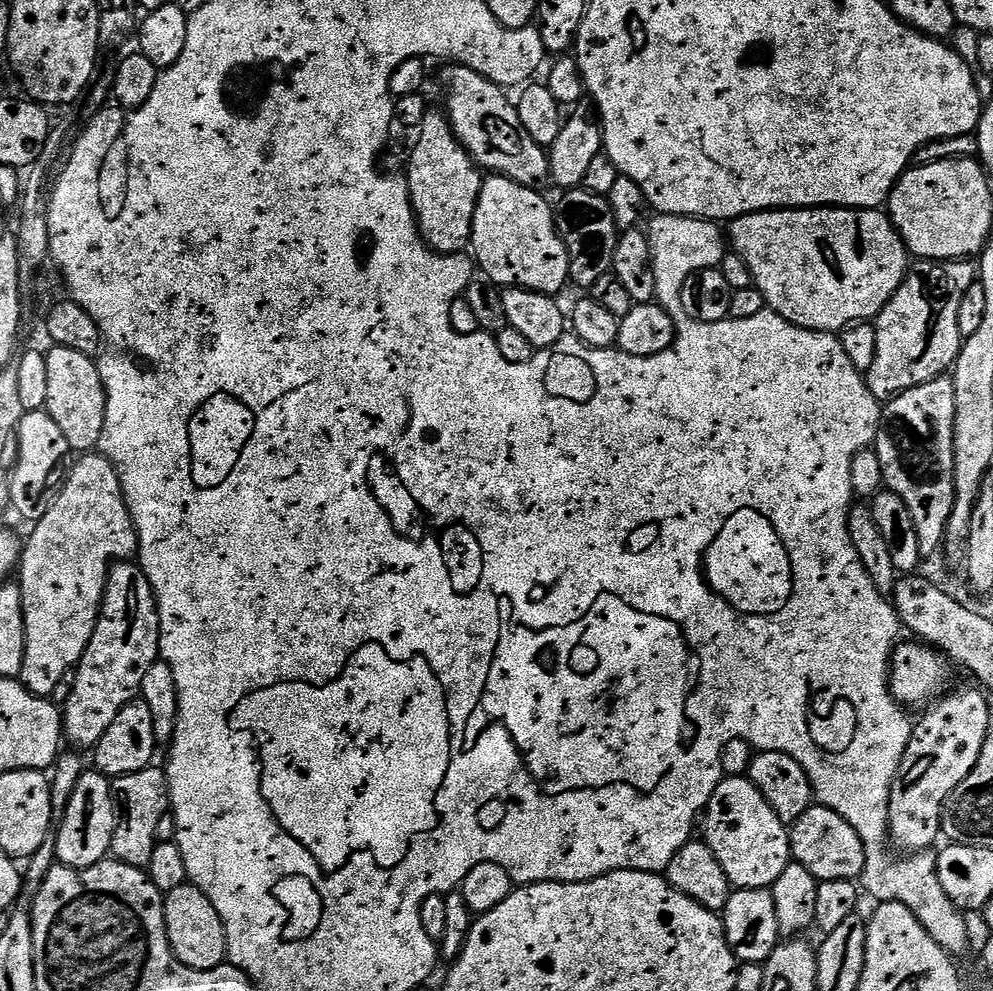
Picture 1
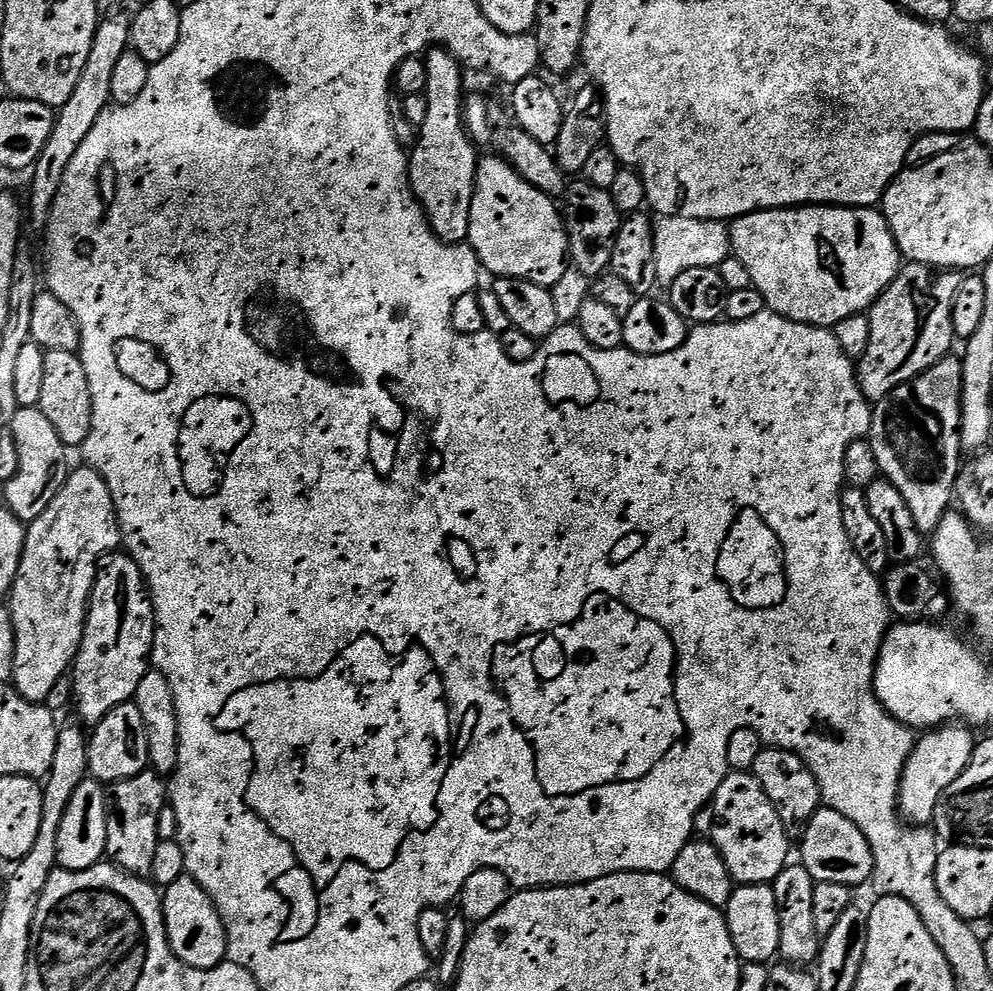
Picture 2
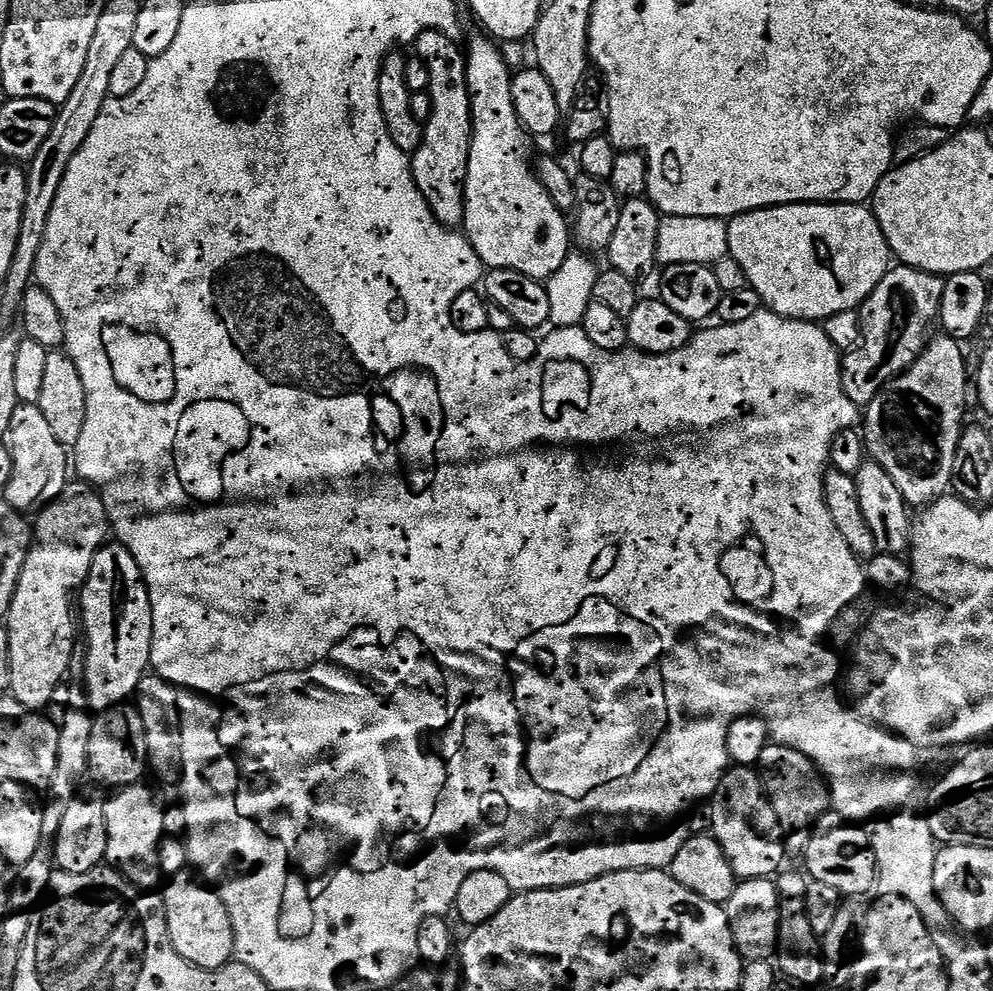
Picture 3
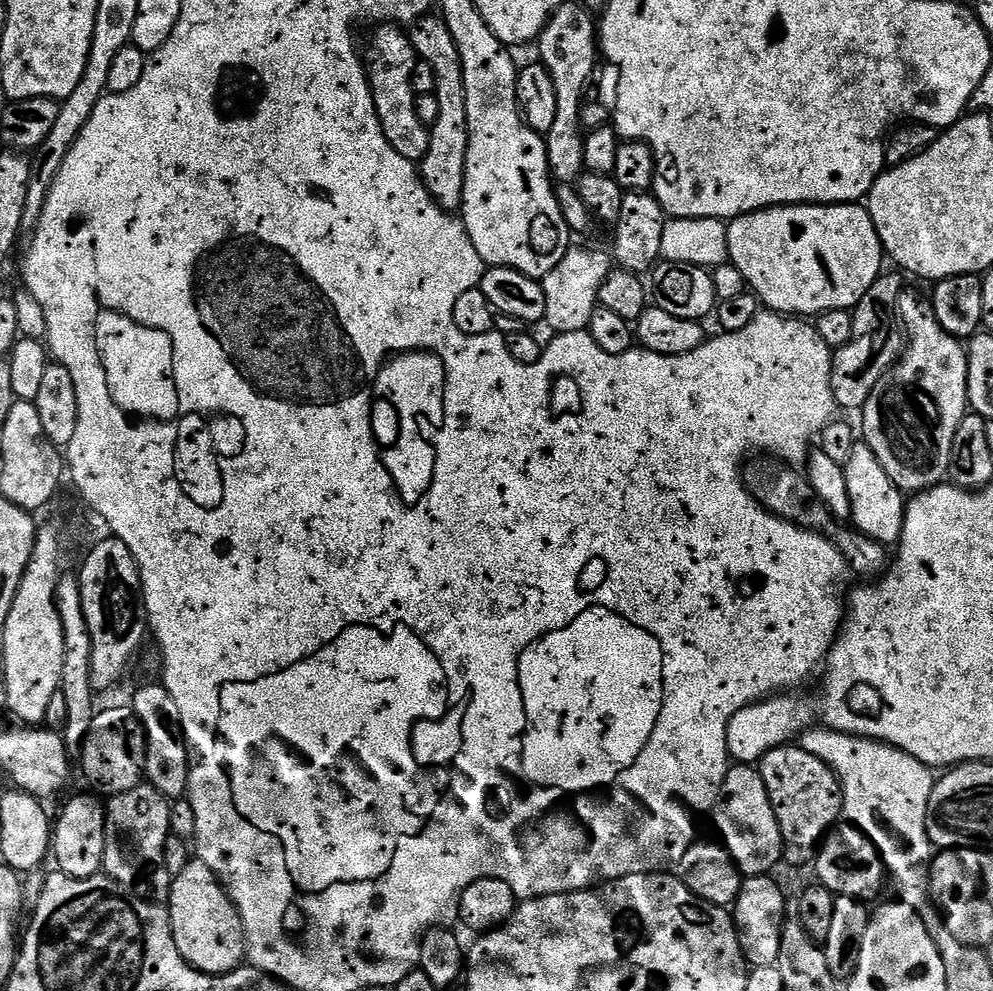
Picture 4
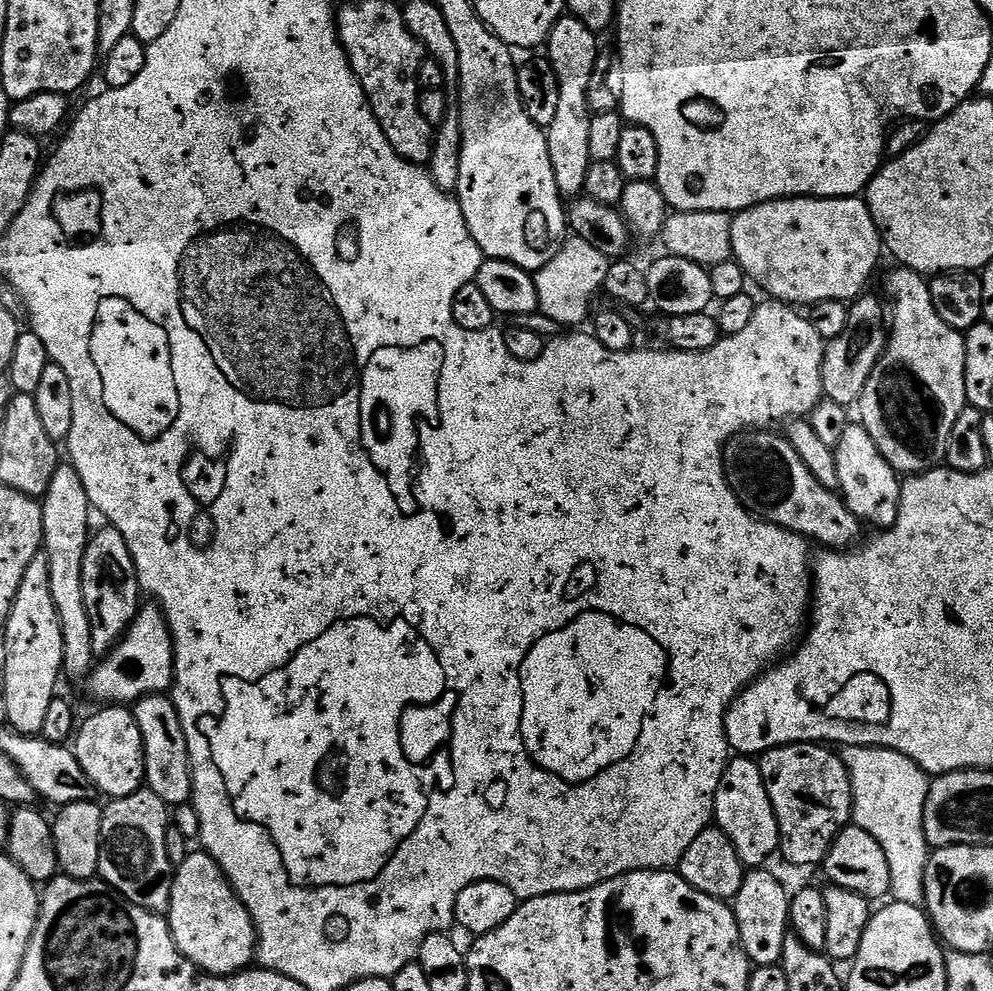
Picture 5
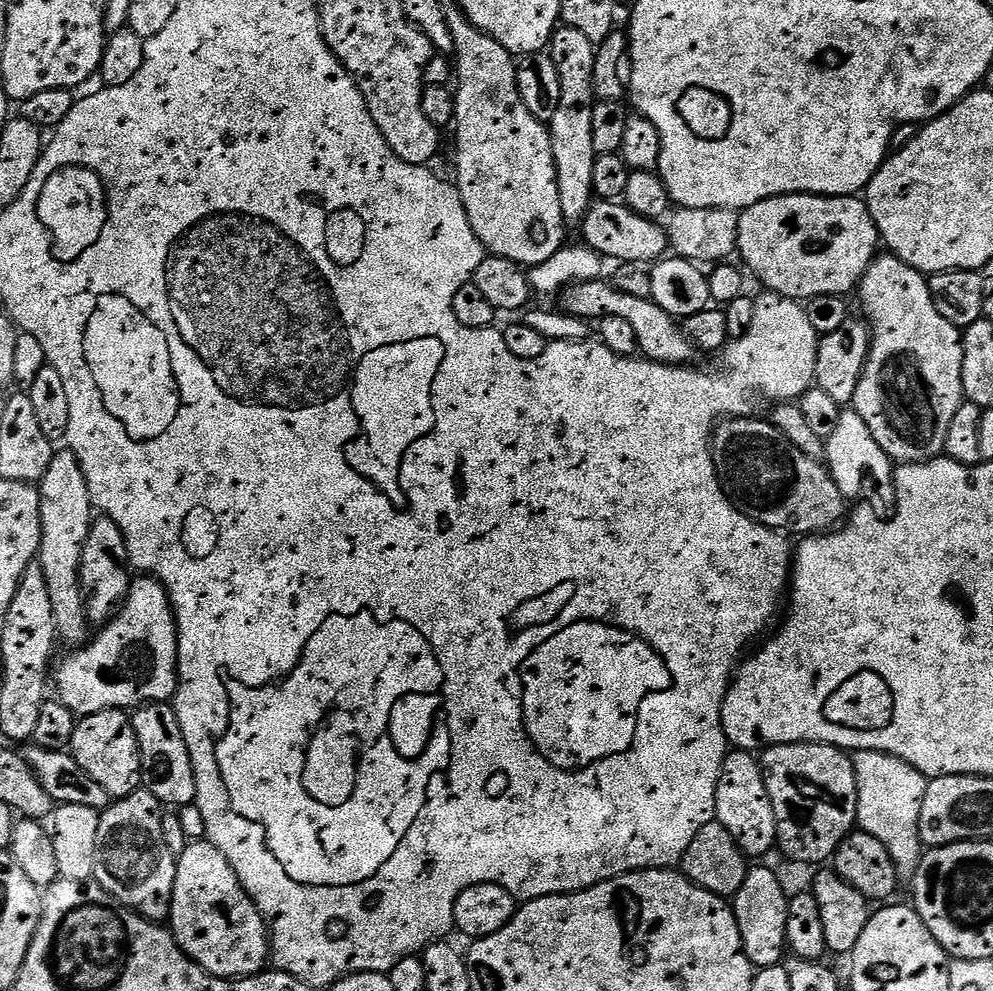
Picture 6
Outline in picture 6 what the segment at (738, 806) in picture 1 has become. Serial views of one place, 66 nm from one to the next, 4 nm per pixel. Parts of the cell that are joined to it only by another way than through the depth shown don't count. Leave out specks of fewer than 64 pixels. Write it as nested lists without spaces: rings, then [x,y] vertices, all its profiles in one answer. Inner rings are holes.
[[[748,750],[729,751],[722,762],[716,791],[716,820],[730,830],[730,838],[738,842],[744,855],[749,858],[764,856],[771,848],[777,847],[774,806],[770,806],[764,769],[761,761],[752,756],[755,755]]]

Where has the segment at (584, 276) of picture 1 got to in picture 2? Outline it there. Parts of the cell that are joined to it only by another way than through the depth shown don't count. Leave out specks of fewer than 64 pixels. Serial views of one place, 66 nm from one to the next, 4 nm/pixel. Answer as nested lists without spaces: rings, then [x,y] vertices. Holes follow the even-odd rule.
[[[582,178],[573,180],[576,181],[567,185],[562,197],[562,215],[568,235],[570,264],[573,269],[589,278],[603,276],[612,267],[614,242],[618,238],[622,213],[618,206],[614,206],[614,198],[609,189],[594,186]]]

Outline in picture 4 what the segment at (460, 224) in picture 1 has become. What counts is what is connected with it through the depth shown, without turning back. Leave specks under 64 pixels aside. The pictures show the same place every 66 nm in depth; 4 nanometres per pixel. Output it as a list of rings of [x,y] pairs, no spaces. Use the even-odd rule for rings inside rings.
[[[429,14],[411,25],[410,35],[412,45],[419,59],[430,62],[430,70],[434,70],[434,86],[438,98],[438,122],[430,126],[430,150],[426,150],[426,158],[419,161],[418,171],[424,181],[426,190],[436,199],[436,203],[445,212],[455,213],[461,207],[460,199],[464,189],[464,175],[466,174],[466,150],[468,149],[468,123],[466,122],[466,78],[462,78],[462,58],[458,54],[458,46],[454,42],[454,34],[446,26],[446,22],[439,15]]]

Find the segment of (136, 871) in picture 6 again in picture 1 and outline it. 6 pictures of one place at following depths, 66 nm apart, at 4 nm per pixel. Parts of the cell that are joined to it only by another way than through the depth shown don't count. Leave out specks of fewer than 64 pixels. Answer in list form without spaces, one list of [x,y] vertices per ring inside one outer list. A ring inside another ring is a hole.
[[[149,766],[134,774],[117,776],[112,780],[112,794],[118,809],[111,855],[124,864],[147,869],[157,846],[158,822],[169,815],[168,773],[163,767]]]

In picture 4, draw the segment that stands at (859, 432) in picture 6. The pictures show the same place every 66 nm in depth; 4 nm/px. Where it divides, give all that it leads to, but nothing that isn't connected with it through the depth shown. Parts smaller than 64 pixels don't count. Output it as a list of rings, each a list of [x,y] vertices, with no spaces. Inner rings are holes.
[[[863,442],[857,443],[849,460],[843,466],[846,484],[850,489],[852,520],[855,527],[877,544],[899,545],[900,535],[904,529],[905,493],[900,491],[899,486],[890,478],[890,474],[882,470],[882,462],[878,462],[874,450],[870,450]]]

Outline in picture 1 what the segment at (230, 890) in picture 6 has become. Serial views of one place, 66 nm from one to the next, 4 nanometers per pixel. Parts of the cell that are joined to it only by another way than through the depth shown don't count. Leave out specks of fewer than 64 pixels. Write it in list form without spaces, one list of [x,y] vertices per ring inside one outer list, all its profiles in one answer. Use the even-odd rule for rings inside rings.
[[[185,882],[178,886],[178,890],[170,890],[165,895],[164,917],[172,953],[186,966],[194,970],[210,970],[225,963],[228,943],[222,918],[218,910],[214,910],[210,898],[206,898],[206,894],[202,894],[202,890],[195,884]]]

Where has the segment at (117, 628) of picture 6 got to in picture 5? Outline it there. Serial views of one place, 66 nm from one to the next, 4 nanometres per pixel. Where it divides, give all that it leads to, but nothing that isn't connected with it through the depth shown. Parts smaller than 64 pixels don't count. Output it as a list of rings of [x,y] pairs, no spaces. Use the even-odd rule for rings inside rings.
[[[148,602],[136,613],[134,622],[121,636],[120,643],[91,669],[92,692],[98,699],[104,700],[100,702],[135,702],[144,696],[164,694],[174,683],[175,666],[176,653],[172,650],[172,631],[168,628],[168,619],[155,603]]]

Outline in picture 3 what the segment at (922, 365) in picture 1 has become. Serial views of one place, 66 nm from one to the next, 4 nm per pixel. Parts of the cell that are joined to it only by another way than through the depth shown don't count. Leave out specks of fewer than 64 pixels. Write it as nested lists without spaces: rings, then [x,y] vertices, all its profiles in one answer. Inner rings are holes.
[[[892,266],[882,278],[882,282],[878,282],[878,286],[874,286],[872,293],[864,299],[864,303],[858,309],[862,318],[862,342],[842,360],[842,386],[846,390],[846,398],[850,398],[850,402],[854,402],[857,408],[867,409],[878,393],[893,378],[903,374],[924,352],[924,347],[932,339],[940,318],[944,281],[945,277],[936,276],[932,272]]]

